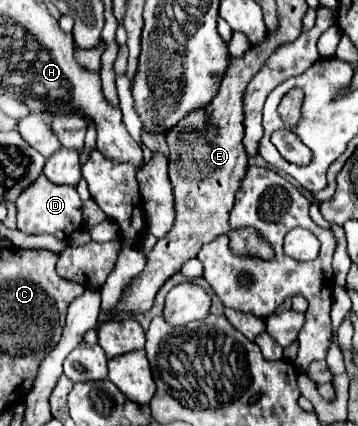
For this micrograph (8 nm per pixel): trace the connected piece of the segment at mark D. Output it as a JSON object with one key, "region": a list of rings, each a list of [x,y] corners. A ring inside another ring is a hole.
{"region":[[[40,175],[18,199],[16,199],[16,209],[18,209],[18,229],[28,235],[38,235],[38,233],[50,233],[56,239],[66,239],[70,237],[72,231],[82,227],[82,201],[76,193],[76,187],[70,185],[56,185],[48,181],[44,175]]]}

